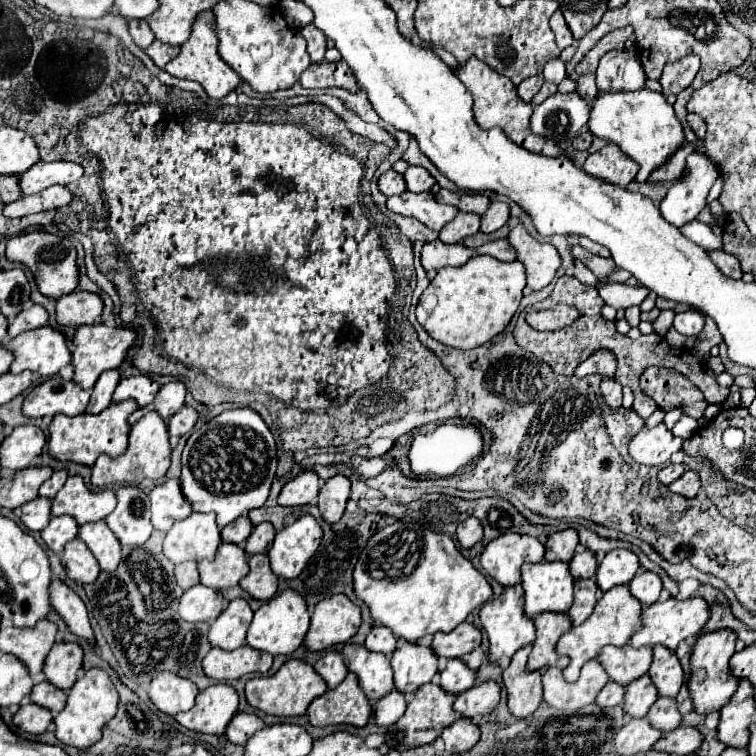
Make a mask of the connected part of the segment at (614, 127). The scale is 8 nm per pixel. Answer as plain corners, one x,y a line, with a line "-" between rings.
650,89
632,91
632,93
600,93
598,99
596,99
596,103
594,103
594,109
590,113
588,129
592,131
592,135
616,143
628,157
632,157
640,165
640,171
636,175
638,183
646,181
652,171
656,171
662,165
666,165
666,161
676,153
676,149
680,149
686,143
684,127
678,123
672,105
666,103
666,99
660,93
650,91

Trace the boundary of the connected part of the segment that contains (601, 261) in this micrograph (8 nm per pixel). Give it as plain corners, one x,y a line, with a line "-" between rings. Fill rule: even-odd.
580,245
572,247
572,255
574,255
574,259
580,259
598,278
606,277
616,270
616,265
611,257
604,259
604,257
592,255
590,251
586,251

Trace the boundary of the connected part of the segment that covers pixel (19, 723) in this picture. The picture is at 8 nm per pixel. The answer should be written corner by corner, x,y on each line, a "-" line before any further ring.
36,703
22,705
20,711
14,715
14,725
34,735
44,733
50,723
52,723
52,713

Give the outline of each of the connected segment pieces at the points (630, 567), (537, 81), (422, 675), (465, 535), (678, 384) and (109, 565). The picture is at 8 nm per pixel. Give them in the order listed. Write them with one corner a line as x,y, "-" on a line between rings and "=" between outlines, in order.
614,549
604,555
596,571
596,583
602,591
612,589
614,585
630,583
636,571
640,569
638,557
630,549
=
534,75
534,77
524,79
524,81
516,87
518,97
520,97
520,99
524,99
526,103
532,103
532,97
540,91
542,83
544,83
544,77
542,77
542,75
=
402,641
392,653
392,669
394,669
394,685
404,695
410,695
418,687
432,681
438,673
438,657
432,647
416,645
=
468,517
464,523
460,523
458,525
458,529
456,529
456,537
458,537
458,543
462,545
462,547
466,547
466,549
470,549
470,547
474,547
480,539
482,539
482,525
480,525
480,521
478,519
474,519
474,517
=
648,367
640,377
640,387
648,397
658,403
658,407
668,411
680,405
684,413
692,415
694,419
700,419
710,405
706,403
702,391
694,387
694,383
672,369
=
104,521
82,525
80,539
90,547
104,571
114,571
114,567
118,567
122,545
118,543
118,539
114,539
114,533
110,531
110,527
106,527

